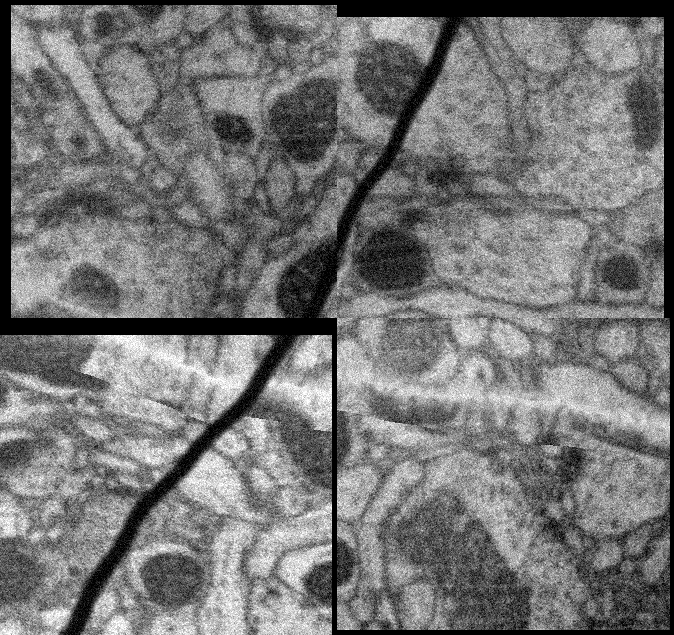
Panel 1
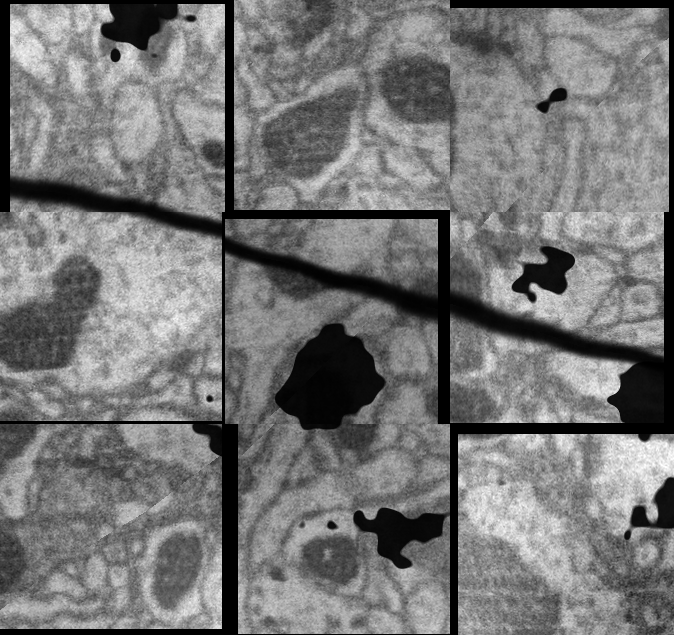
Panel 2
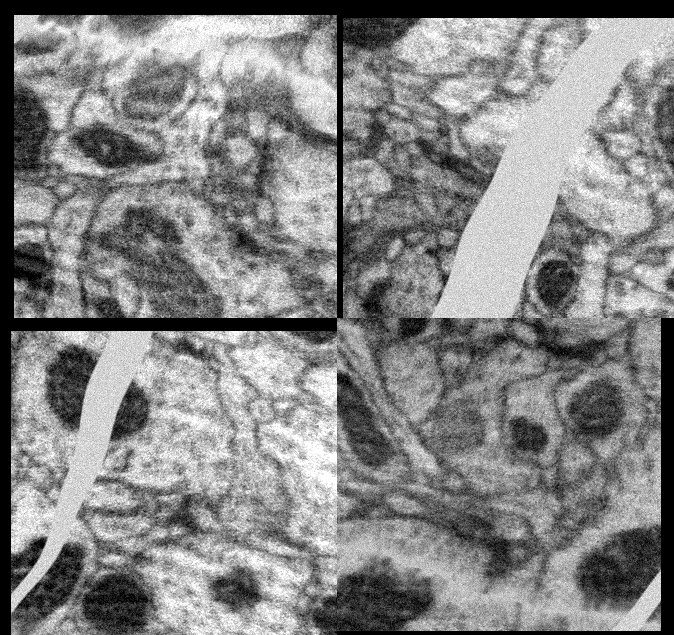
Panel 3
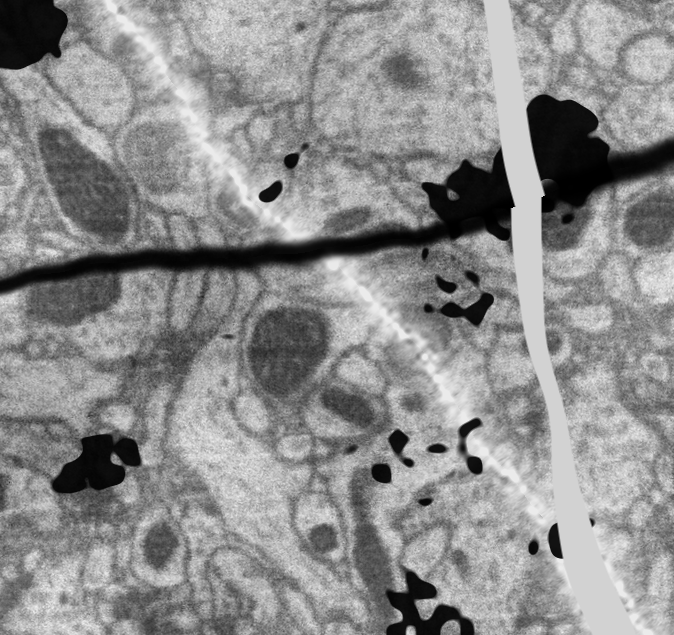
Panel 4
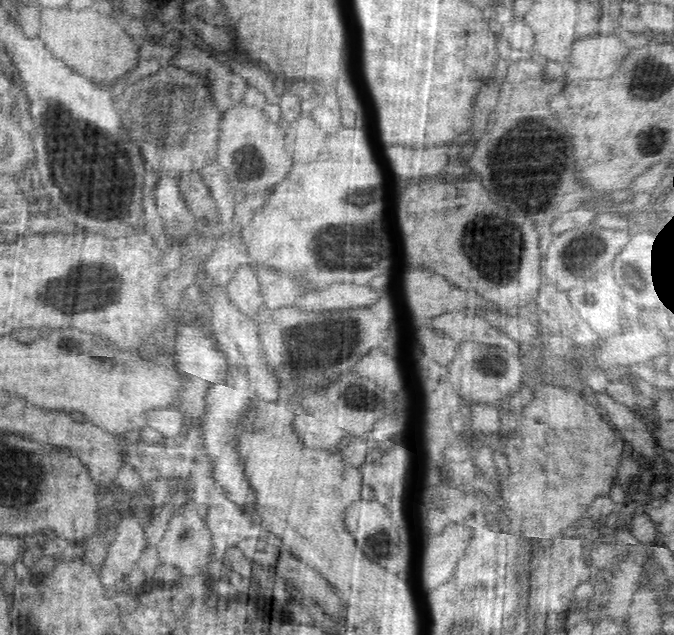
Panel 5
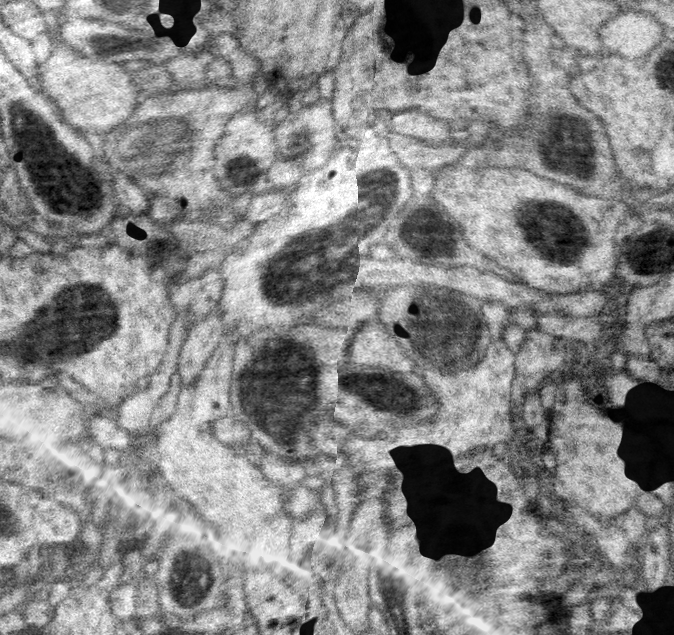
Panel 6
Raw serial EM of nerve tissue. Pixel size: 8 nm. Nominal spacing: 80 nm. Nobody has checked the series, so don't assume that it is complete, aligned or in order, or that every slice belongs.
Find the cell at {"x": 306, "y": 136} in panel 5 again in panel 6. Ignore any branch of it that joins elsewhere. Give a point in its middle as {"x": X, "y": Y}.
{"x": 285, "y": 172}

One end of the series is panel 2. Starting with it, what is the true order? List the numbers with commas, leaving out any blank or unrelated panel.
2, 1, 3, 6, 4, 5

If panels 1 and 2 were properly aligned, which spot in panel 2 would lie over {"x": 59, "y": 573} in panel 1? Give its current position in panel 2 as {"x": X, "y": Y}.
{"x": 32, "y": 552}

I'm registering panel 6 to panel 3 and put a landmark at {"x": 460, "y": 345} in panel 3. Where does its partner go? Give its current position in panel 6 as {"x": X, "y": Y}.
{"x": 166, "y": 70}

